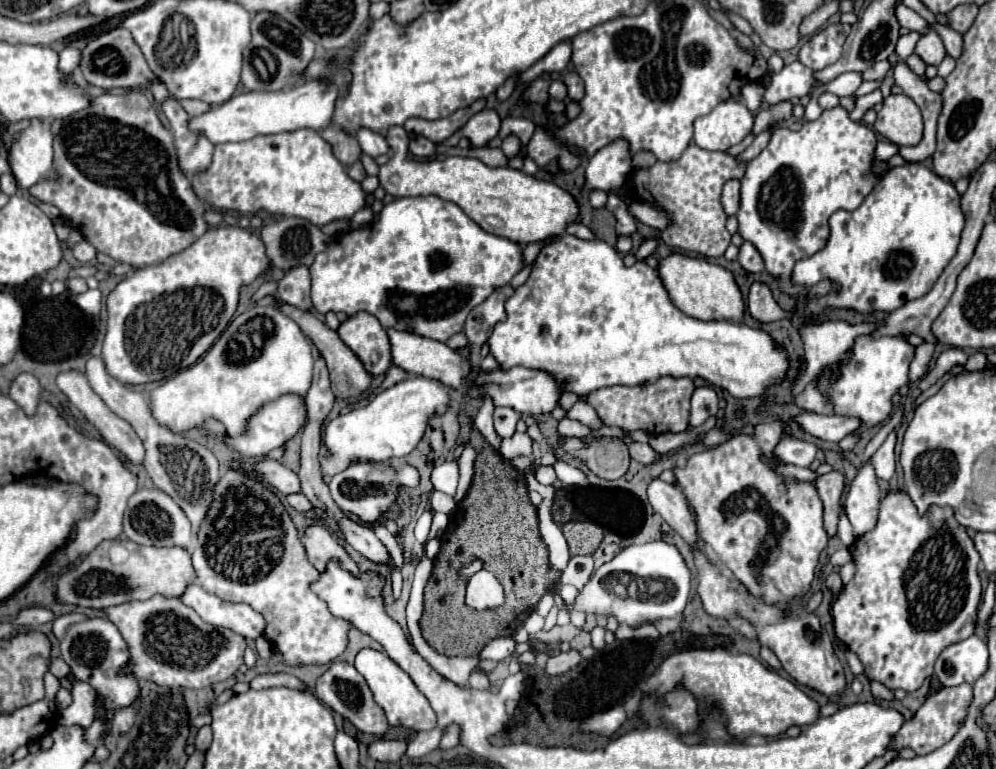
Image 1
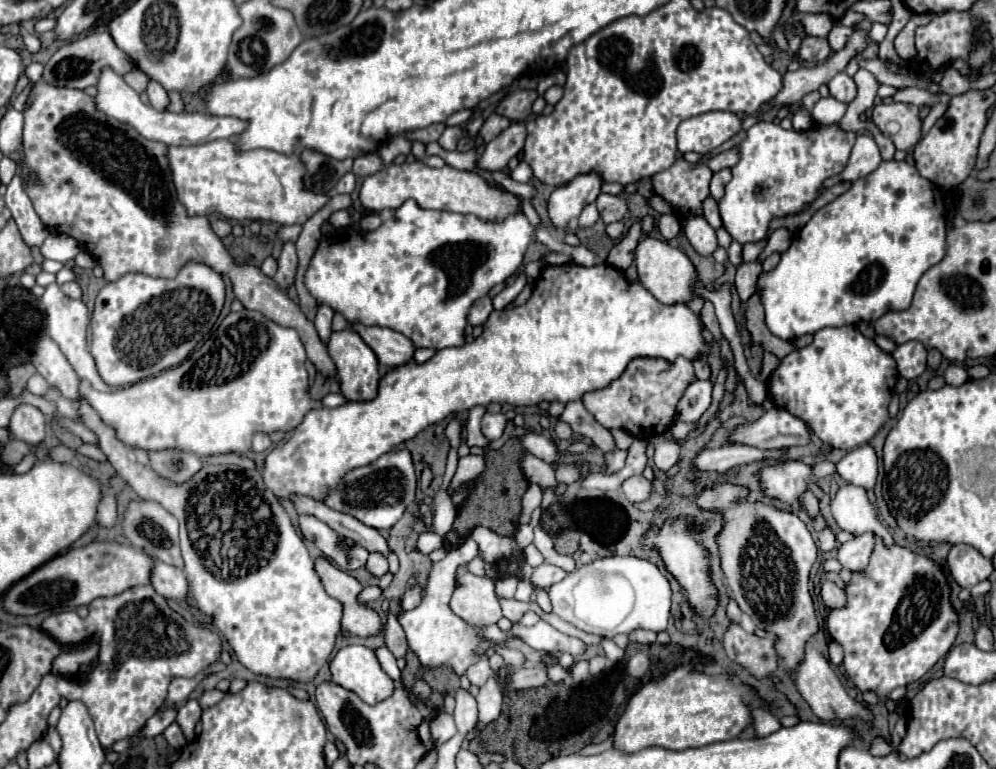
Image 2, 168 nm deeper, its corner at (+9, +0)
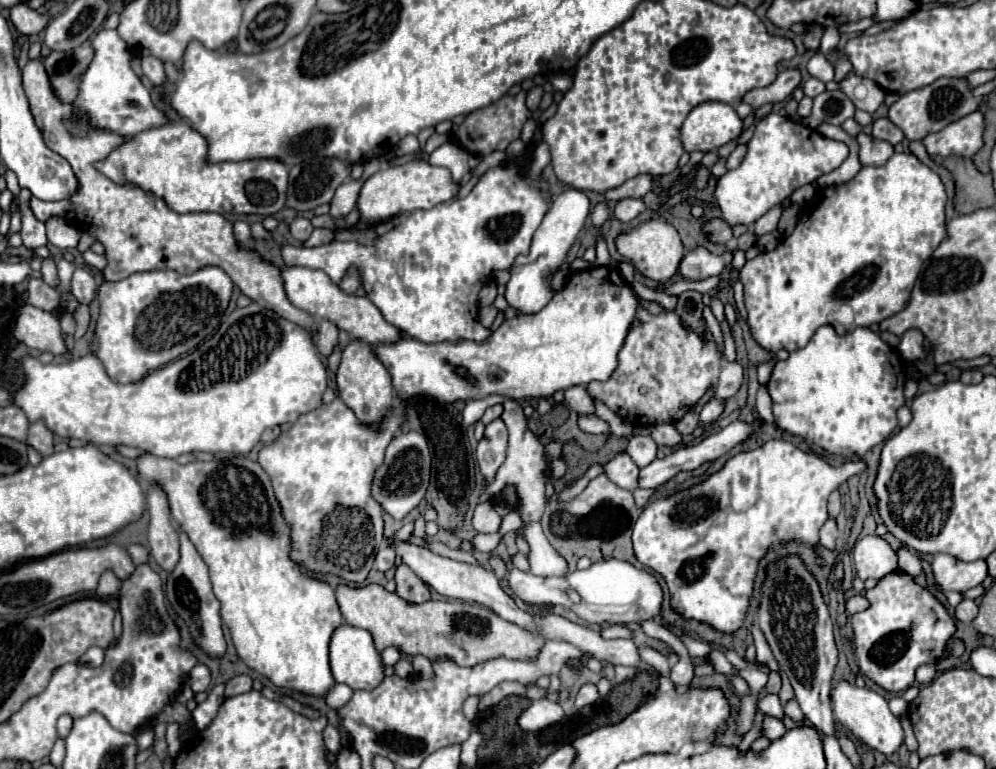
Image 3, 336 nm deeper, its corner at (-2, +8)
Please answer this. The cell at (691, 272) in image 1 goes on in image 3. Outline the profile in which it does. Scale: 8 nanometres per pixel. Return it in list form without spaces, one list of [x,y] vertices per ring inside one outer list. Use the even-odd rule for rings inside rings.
[[[660,218],[642,222],[642,224],[626,230],[626,232],[620,232],[616,236],[616,250],[626,260],[630,260],[642,276],[656,280],[656,282],[670,280],[678,272],[678,266],[680,266],[680,260],[682,260],[682,254],[684,254],[684,246],[680,242],[676,228],[672,224],[660,220]]]

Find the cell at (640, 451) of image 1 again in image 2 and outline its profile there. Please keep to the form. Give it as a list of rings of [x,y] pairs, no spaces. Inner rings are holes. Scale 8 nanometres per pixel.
[[[577,400],[577,402],[569,402],[561,414],[561,420],[565,420],[575,434],[581,434],[589,440],[593,440],[595,446],[599,446],[603,452],[615,452],[617,444],[611,436],[611,432],[601,426],[587,410],[585,406]]]

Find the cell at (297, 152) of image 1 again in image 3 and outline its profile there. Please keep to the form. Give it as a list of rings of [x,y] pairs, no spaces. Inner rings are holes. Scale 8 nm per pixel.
[[[168,120],[164,126],[126,136],[106,160],[96,162],[96,170],[116,184],[136,186],[166,202],[168,208],[184,212],[218,214],[262,214],[272,216],[284,208],[288,168],[272,160],[248,162],[206,162],[208,142],[184,120]]]

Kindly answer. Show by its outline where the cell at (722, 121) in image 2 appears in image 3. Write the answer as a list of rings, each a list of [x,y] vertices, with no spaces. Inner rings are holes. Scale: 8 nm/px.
[[[702,102],[684,120],[680,128],[680,142],[684,152],[710,152],[742,132],[742,120],[726,102]]]

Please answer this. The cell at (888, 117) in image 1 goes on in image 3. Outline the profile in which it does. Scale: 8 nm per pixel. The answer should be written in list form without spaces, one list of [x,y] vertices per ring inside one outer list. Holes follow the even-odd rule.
[[[938,78],[934,84],[902,94],[888,112],[888,118],[904,132],[908,140],[922,140],[926,134],[940,132],[944,126],[968,116],[980,108],[980,100],[974,98],[966,78]]]

